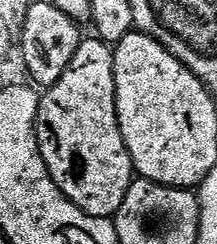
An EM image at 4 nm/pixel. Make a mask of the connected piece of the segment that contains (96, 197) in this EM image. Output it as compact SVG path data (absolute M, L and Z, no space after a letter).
M90 38L80 42L69 69L42 96L39 152L67 198L87 215L111 219L121 209L137 172L119 128L115 52L102 39Z

